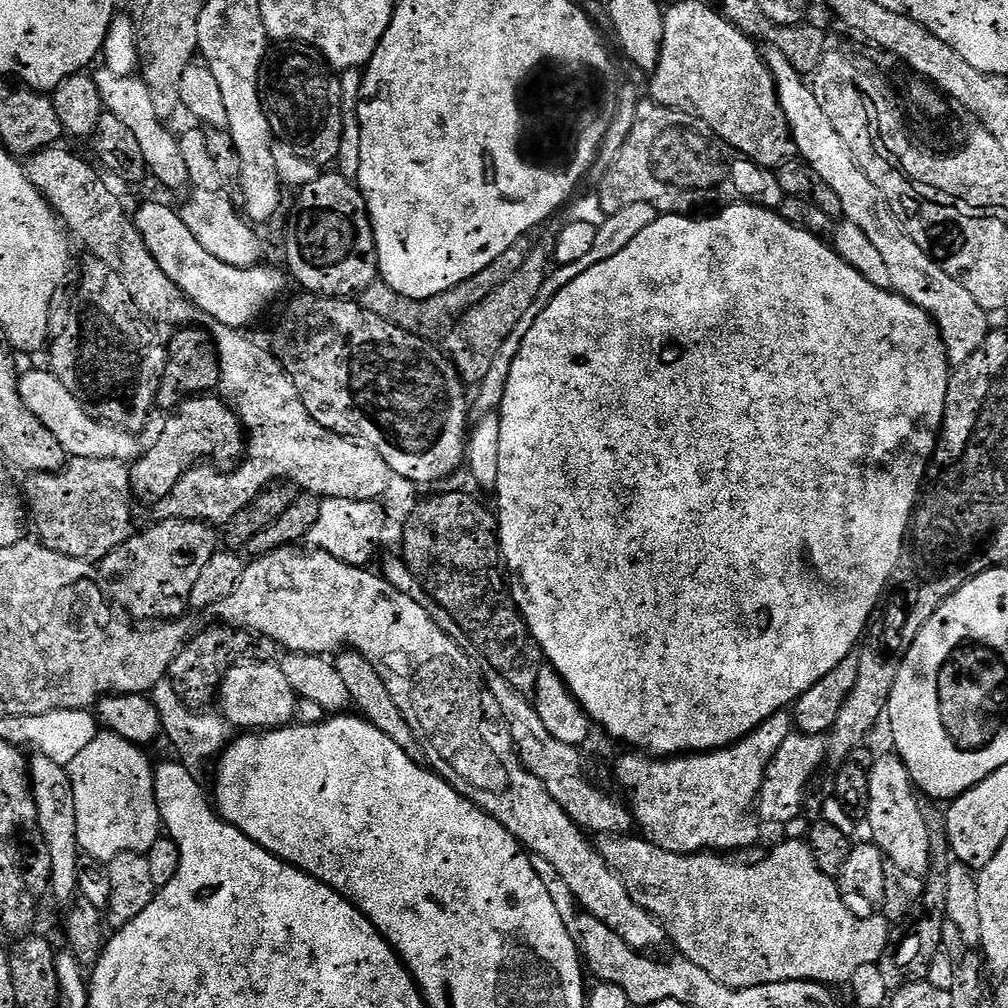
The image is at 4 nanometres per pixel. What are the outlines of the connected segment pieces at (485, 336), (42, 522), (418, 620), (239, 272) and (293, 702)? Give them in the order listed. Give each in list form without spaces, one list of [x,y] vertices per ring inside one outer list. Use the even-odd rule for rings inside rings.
[[[532,248],[528,253],[526,262],[518,266],[514,274],[494,294],[482,298],[478,306],[474,306],[453,328],[447,336],[443,337],[442,345],[448,351],[448,356],[452,359],[455,375],[459,377],[465,385],[476,386],[482,378],[486,378],[490,365],[494,363],[494,354],[502,346],[502,342],[511,332],[517,331],[521,327],[520,319],[530,306],[530,302],[537,296],[538,290],[542,290],[542,282],[550,271],[550,256],[547,251],[540,248]],[[472,384],[472,385],[471,385]]]
[[[72,458],[56,472],[34,472],[25,480],[28,481],[24,486],[22,485],[22,500],[26,505],[27,519],[36,527],[35,539],[58,554],[66,554],[70,558],[89,562],[99,562],[106,554],[110,554],[110,550],[122,546],[122,542],[126,542],[134,534],[132,487],[127,471],[122,470],[119,460]]]
[[[279,548],[276,552],[271,552],[265,556],[257,556],[245,567],[242,578],[238,582],[238,586],[234,586],[234,592],[222,598],[222,602],[218,602],[214,609],[214,615],[217,616],[221,625],[235,628],[237,630],[243,630],[245,632],[253,633],[257,636],[264,636],[268,640],[271,640],[273,644],[279,646],[281,649],[287,650],[288,652],[301,652],[302,654],[310,654],[311,656],[322,656],[327,657],[329,654],[339,653],[341,650],[348,649],[353,652],[357,652],[361,655],[366,662],[370,662],[370,666],[378,672],[378,678],[382,680],[386,686],[386,690],[390,692],[390,698],[394,702],[394,706],[398,706],[398,710],[402,714],[402,718],[406,718],[406,726],[410,726],[412,736],[416,740],[419,751],[424,751],[424,756],[427,767],[431,771],[435,772],[440,779],[445,780],[452,789],[460,796],[466,797],[472,804],[475,804],[477,808],[480,808],[485,812],[487,816],[492,816],[497,820],[503,828],[506,829],[509,834],[516,840],[517,844],[521,848],[527,850],[537,861],[545,860],[554,871],[560,875],[562,883],[568,887],[568,892],[581,904],[583,911],[587,915],[592,916],[596,920],[602,921],[611,932],[616,932],[630,947],[637,950],[652,950],[655,944],[665,943],[666,937],[663,928],[657,923],[655,919],[648,912],[637,907],[636,903],[630,899],[624,889],[624,884],[621,883],[620,879],[616,874],[610,871],[608,864],[605,863],[602,857],[598,855],[595,847],[591,843],[587,844],[585,833],[579,826],[574,823],[571,818],[561,810],[558,805],[554,802],[554,798],[550,798],[550,794],[546,794],[546,788],[542,786],[542,782],[538,782],[532,774],[530,774],[522,766],[520,759],[516,754],[516,748],[512,745],[511,738],[508,737],[508,733],[501,721],[498,719],[497,713],[490,707],[489,697],[486,695],[486,684],[476,677],[476,672],[472,669],[470,661],[464,657],[465,649],[461,647],[459,643],[455,644],[446,633],[442,632],[438,625],[428,617],[427,612],[417,599],[406,596],[399,592],[398,589],[392,587],[387,580],[384,579],[383,575],[377,574],[376,576],[372,572],[364,572],[363,567],[354,564],[343,564],[338,558],[334,558],[326,554],[325,552],[317,552],[315,550],[308,550],[308,553],[296,552],[300,550],[293,550],[292,548]]]
[[[144,204],[140,208],[140,213],[134,216],[134,223],[141,242],[154,258],[154,262],[158,262],[162,274],[166,274],[166,278],[170,278],[170,282],[174,282],[174,286],[178,286],[181,296],[187,296],[188,301],[199,312],[206,313],[209,321],[237,330],[247,329],[247,324],[254,323],[263,314],[264,307],[284,288],[285,273],[283,271],[280,273],[276,268],[264,268],[265,266],[254,268],[226,266],[224,262],[218,262],[218,258],[214,258],[214,254],[206,254],[206,250],[202,250],[198,238],[194,238],[194,234],[190,234],[190,228],[186,226],[175,207],[172,209],[167,208],[164,204]]]
[[[279,663],[233,664],[224,674],[218,691],[219,715],[228,721],[236,730],[271,730],[282,728],[293,723],[298,712],[296,691],[286,682]],[[293,716],[293,720],[292,720]]]

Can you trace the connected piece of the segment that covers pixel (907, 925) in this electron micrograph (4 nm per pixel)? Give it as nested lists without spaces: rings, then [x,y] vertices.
[[[943,875],[930,877],[920,900],[918,896],[913,903],[911,912],[889,931],[886,950],[879,958],[878,967],[890,990],[898,989],[904,984],[913,984],[914,981],[923,980],[929,975],[928,967],[931,966],[936,951],[940,952],[942,948],[943,926],[946,923],[944,882]]]

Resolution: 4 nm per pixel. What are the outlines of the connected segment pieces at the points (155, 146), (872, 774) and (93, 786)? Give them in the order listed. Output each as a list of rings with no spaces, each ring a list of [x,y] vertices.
[[[101,67],[100,73],[95,73],[94,79],[100,95],[100,101],[104,104],[104,112],[114,114],[118,122],[130,128],[130,134],[138,142],[138,150],[142,150],[144,167],[152,174],[153,178],[168,188],[188,188],[189,174],[187,162],[184,161],[181,152],[181,141],[175,140],[166,129],[163,128],[161,117],[154,110],[154,102],[150,99],[150,90],[146,90],[143,80],[139,75],[119,76],[110,69]]]
[[[889,754],[889,756],[878,757],[873,762],[872,768],[867,769],[867,774],[866,808],[868,804],[868,828],[872,831],[871,843],[884,853],[885,861],[891,867],[893,864],[898,871],[909,872],[910,875],[916,876],[924,868],[923,856],[924,852],[926,856],[926,849],[930,844],[930,835],[928,836],[928,828],[924,825],[924,818],[920,814],[920,808],[916,802],[917,793],[914,791],[914,785],[908,775],[908,768],[901,762],[899,756]]]
[[[104,730],[65,766],[74,804],[76,845],[97,863],[106,864],[120,853],[146,854],[161,837],[160,811],[153,792],[155,769],[145,752]]]

